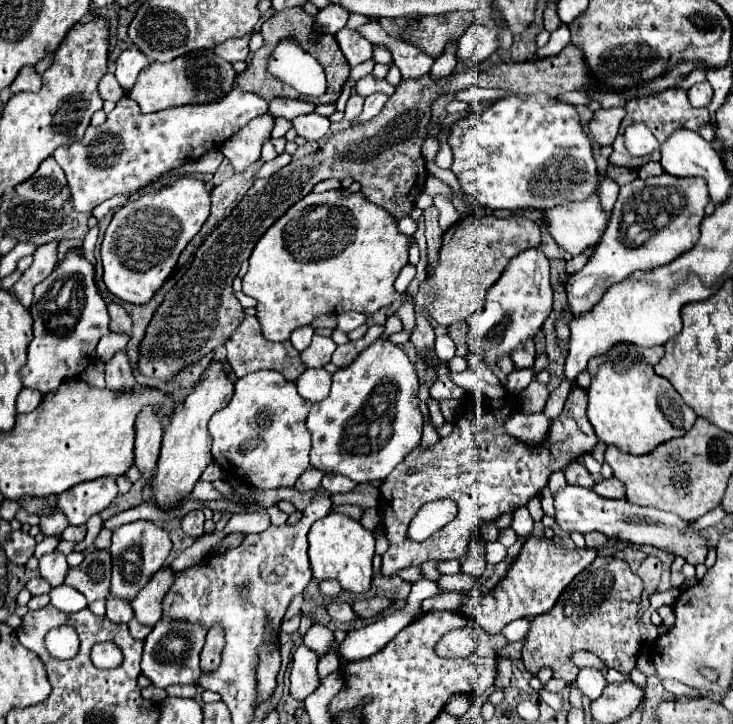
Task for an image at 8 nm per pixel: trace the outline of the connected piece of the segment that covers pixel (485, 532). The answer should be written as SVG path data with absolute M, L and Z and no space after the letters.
M491 521L491 523L487 523L487 525L481 527L481 539L483 541L497 541L499 533L501 533L501 529L497 527L495 521Z

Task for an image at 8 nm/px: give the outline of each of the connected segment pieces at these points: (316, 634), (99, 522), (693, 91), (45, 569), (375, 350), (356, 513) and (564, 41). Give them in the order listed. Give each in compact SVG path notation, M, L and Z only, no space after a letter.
M313 625L313 627L307 631L307 635L303 637L303 643L305 643L313 653L317 653L319 657L323 657L323 655L327 655L327 653L331 651L333 641L335 641L333 633L331 633L327 627L323 627L323 625Z
M99 515L91 517L89 523L87 523L87 534L85 539L81 543L76 544L74 551L80 552L93 545L101 529L103 529L103 519L101 519Z
M703 81L703 83L695 83L689 91L689 101L693 107L707 107L711 97L713 97L713 87L709 81Z
M53 551L49 555L43 555L39 559L39 575L45 581L49 581L51 587L57 587L57 585L61 585L65 581L67 569L69 569L69 565L65 561L65 555L61 555L57 551Z
M377 339L375 343L371 343L367 349L363 349L363 351L357 355L357 359L355 359L351 365L347 365L347 367L343 367L343 369L339 369L339 371L333 373L333 387L331 387L331 393L327 395L327 399L315 403L315 405L311 407L311 411L309 411L307 429L309 429L311 441L313 441L313 445L311 445L311 465L323 469L325 473L339 473L339 475L345 475L345 477L353 479L355 483L373 481L373 479L383 481L383 479L385 479L385 477L419 445L419 441L421 441L423 419L421 419L421 411L419 411L419 403L421 403L421 401L419 401L419 397L417 397L417 389L419 389L419 383L417 383L415 367L413 367L413 363L409 361L409 357L403 353L401 347L393 345L389 339Z
M339 505L339 507L333 507L331 511L333 511L333 513L347 515L347 517L351 517L351 519L355 519L355 521L359 521L361 515L363 515L363 509L361 509L359 505Z
M561 23L559 29L555 29L551 33L551 41L547 43L549 47L545 47L543 51L537 51L537 57L551 57L551 55L557 55L563 47L569 45L569 27L567 23Z

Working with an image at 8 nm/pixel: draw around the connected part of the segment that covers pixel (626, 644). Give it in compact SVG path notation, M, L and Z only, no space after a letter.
M597 557L587 571L581 571L571 581L571 587L563 591L551 611L531 621L529 637L523 643L523 665L533 675L537 675L539 669L549 667L555 679L571 683L579 673L571 661L571 653L585 649L595 653L605 667L629 675L635 665L635 653L641 649L637 625L641 591L643 581L631 571L627 561L617 557Z

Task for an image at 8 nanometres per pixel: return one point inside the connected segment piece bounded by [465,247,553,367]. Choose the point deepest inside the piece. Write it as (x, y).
(515, 309)

